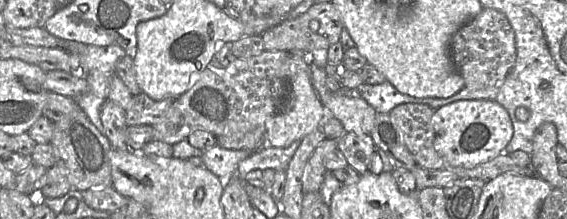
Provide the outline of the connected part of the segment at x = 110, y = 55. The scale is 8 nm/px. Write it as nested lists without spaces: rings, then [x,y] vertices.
[[[66,41],[66,47],[60,47],[71,54],[72,74],[77,78],[82,78],[87,82],[86,91],[76,99],[79,107],[85,112],[89,120],[94,126],[105,135],[105,131],[101,122],[101,108],[106,100],[108,100],[110,79],[115,75],[115,67],[117,62],[123,58],[126,51],[117,44],[109,46],[93,46],[76,41]]]

